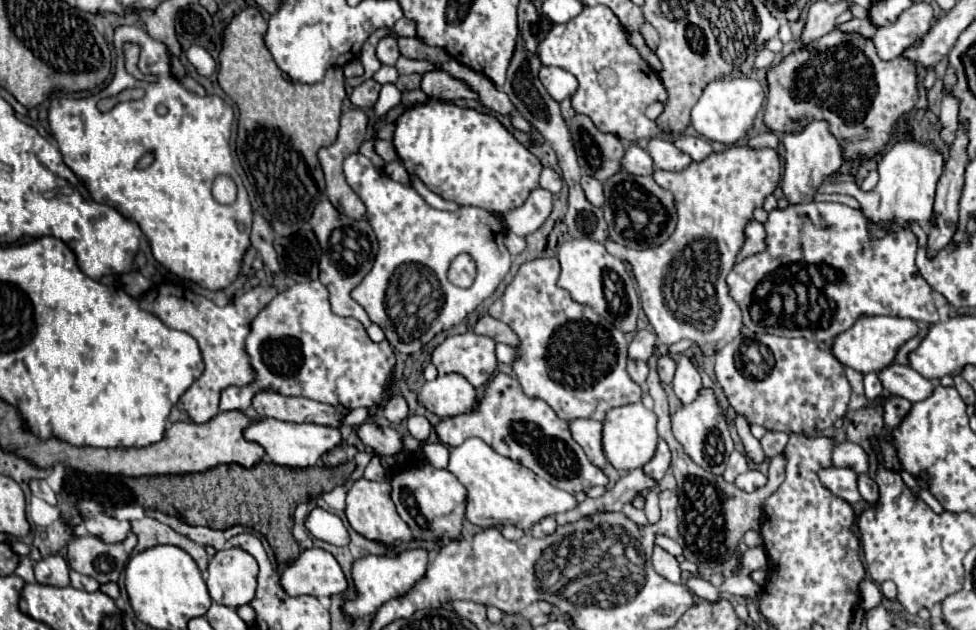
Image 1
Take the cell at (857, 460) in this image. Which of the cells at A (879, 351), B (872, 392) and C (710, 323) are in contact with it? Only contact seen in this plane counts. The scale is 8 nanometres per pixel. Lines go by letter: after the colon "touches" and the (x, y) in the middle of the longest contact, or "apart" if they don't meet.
A: apart
B: apart
C: apart

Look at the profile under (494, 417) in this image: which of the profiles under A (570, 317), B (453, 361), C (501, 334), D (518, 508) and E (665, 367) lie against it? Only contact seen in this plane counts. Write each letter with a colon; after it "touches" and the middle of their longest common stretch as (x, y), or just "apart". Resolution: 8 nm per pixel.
A: touches (538, 398)
B: touches (491, 377)
C: apart
D: touches (516, 462)
E: apart

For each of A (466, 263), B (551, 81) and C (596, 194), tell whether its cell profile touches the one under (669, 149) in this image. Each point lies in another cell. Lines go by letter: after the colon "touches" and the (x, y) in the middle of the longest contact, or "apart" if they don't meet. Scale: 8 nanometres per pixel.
A: apart
B: apart
C: apart

